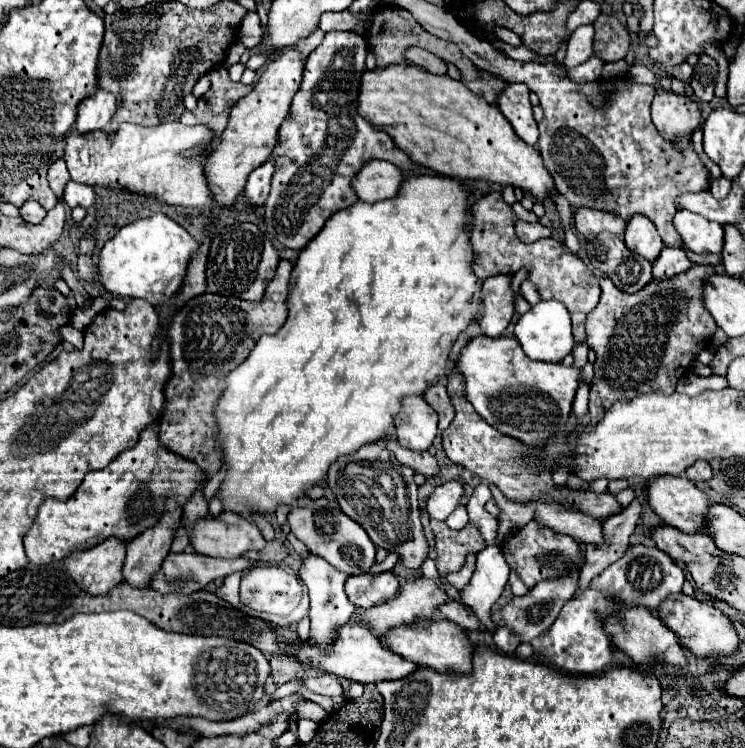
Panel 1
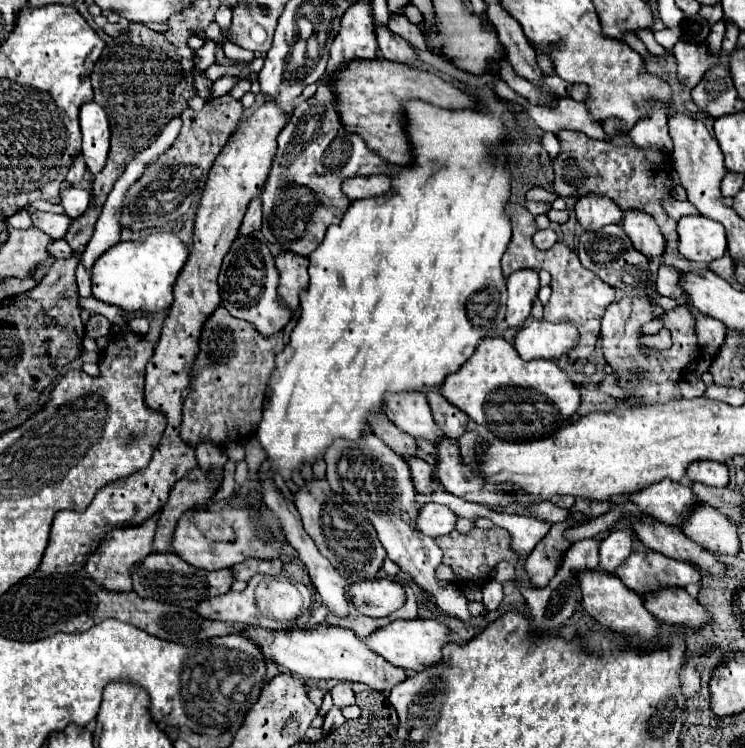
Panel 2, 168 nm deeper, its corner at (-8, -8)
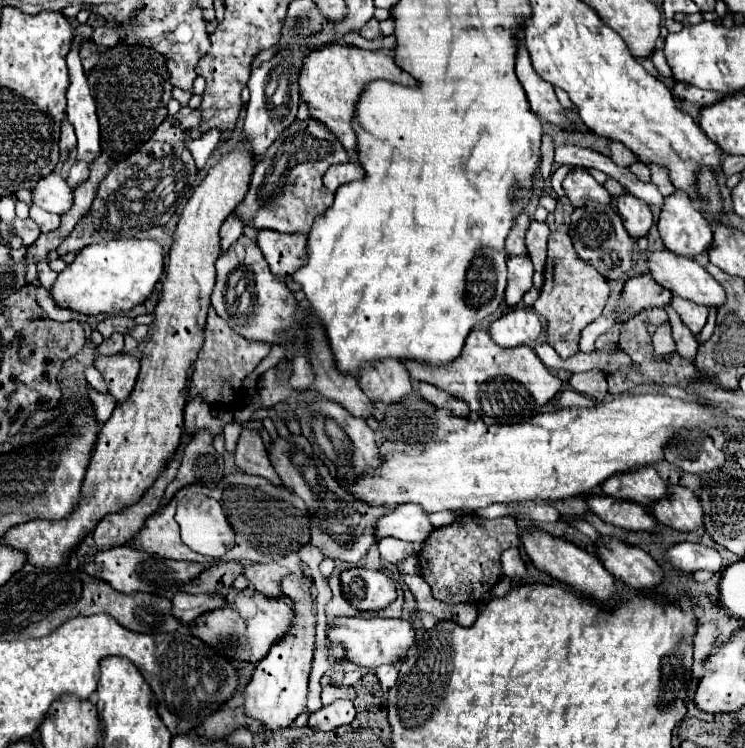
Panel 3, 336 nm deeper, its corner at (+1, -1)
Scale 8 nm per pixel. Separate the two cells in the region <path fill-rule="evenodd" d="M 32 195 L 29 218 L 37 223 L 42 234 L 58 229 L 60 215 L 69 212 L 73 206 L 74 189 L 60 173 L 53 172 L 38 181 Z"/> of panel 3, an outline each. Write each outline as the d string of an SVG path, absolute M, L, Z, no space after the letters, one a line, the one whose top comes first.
M50 173L42 177L35 189L32 190L32 203L41 209L63 215L71 210L74 202L74 189L70 188L67 180L60 173Z
M33 204L30 206L29 218L37 223L42 234L50 233L60 227L61 216L55 213L49 213L49 211L41 209L38 205Z

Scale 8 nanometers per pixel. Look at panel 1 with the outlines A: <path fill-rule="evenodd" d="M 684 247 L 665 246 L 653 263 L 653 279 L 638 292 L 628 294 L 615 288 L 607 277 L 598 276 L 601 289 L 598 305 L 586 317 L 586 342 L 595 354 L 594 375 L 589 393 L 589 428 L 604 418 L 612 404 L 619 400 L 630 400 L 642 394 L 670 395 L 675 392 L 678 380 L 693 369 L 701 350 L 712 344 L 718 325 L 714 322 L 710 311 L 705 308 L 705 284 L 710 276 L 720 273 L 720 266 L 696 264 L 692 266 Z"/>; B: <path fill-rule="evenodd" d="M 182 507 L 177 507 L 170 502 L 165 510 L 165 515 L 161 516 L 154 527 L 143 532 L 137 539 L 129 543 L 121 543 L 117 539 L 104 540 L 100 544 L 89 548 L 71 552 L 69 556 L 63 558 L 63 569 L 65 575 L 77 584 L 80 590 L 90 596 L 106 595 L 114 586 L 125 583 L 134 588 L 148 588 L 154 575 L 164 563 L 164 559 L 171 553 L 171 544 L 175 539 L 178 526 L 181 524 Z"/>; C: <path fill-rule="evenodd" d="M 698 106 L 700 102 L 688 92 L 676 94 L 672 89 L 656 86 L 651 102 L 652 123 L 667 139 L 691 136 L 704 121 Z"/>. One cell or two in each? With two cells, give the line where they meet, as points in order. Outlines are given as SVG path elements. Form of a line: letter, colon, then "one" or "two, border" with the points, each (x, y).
A: two, border (691, 266), (680, 273), (675, 273), (664, 279), (653, 279)
B: two, border (127, 543), (120, 570), (123, 582)
C: one

